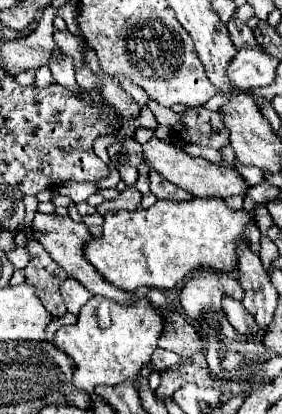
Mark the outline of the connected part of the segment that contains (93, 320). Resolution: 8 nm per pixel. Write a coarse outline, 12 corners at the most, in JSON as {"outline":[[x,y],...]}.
{"outline":[[92,296],[54,346],[92,392],[136,380],[164,330],[146,296]]}

